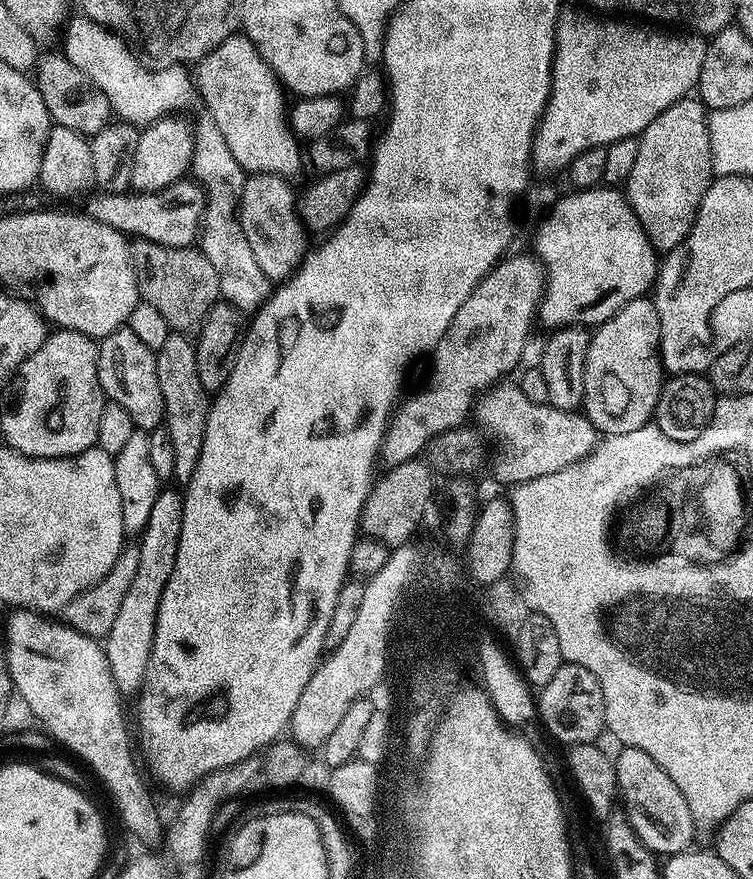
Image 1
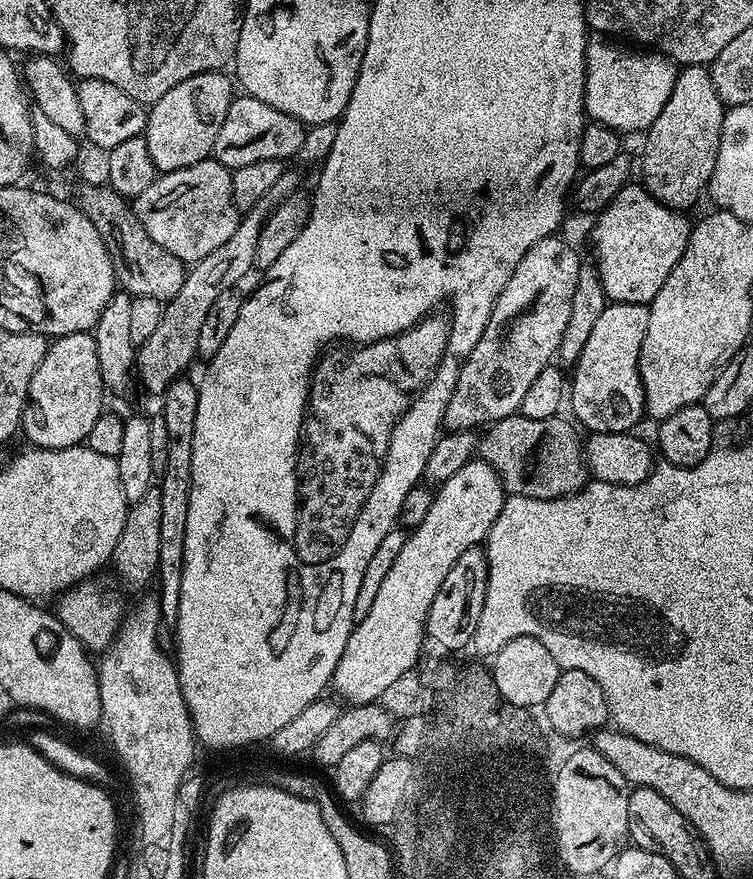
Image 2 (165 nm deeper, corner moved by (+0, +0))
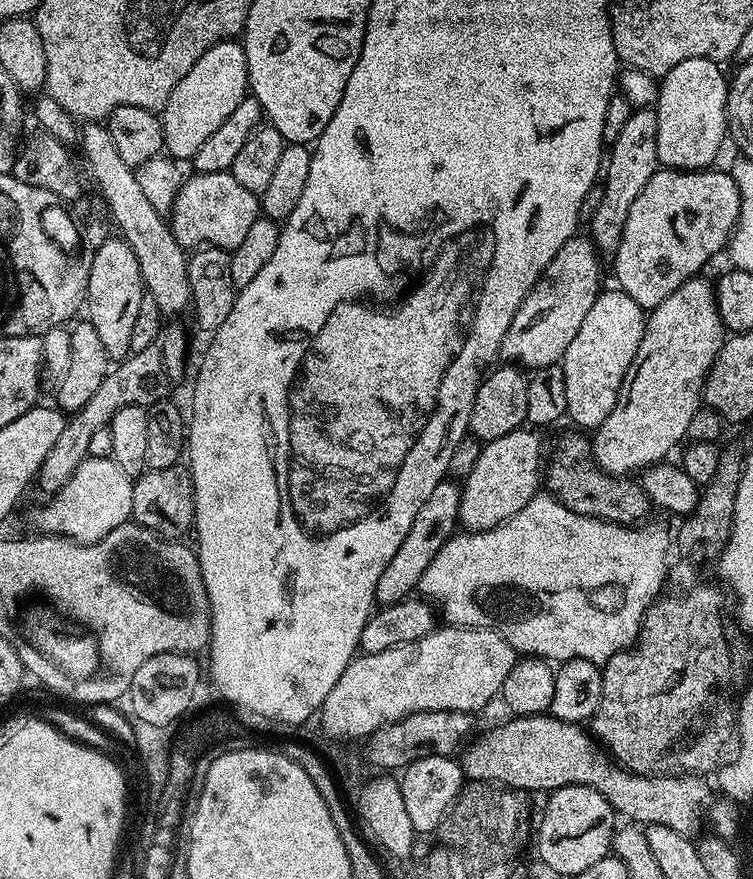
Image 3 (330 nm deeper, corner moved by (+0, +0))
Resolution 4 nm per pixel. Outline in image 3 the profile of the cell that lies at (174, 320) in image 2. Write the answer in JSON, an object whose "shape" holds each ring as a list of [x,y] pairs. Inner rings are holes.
{"shape":[[[168,322],[160,329],[160,333],[146,350],[132,352],[127,358],[119,361],[104,377],[102,386],[94,390],[94,395],[86,406],[82,406],[77,412],[71,413],[64,421],[64,429],[58,442],[54,442],[52,449],[46,454],[46,458],[40,467],[38,484],[54,494],[68,479],[78,470],[78,466],[87,460],[90,450],[90,437],[94,430],[108,427],[108,423],[118,414],[122,406],[145,406],[167,400],[173,395],[172,391],[180,384],[184,376],[184,363],[188,360],[188,336],[180,322]]]}

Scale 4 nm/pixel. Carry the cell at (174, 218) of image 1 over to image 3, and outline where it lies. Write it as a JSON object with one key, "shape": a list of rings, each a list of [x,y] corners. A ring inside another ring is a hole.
{"shape":[[[231,171],[214,174],[196,172],[189,175],[178,190],[178,198],[174,198],[170,213],[170,223],[174,238],[185,250],[205,246],[231,250],[245,240],[250,226],[254,226],[254,222],[261,219],[261,216],[261,201],[257,193],[241,186]]]}

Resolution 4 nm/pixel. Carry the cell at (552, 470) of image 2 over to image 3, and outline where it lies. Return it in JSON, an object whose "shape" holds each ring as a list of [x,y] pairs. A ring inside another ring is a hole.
{"shape":[[[572,430],[569,436],[562,437],[553,452],[551,449],[550,459],[546,464],[546,488],[555,495],[559,504],[566,506],[574,514],[608,520],[612,524],[639,525],[649,519],[648,511],[653,511],[654,508],[635,479],[612,476],[597,466],[592,457],[591,439],[576,430]]]}

